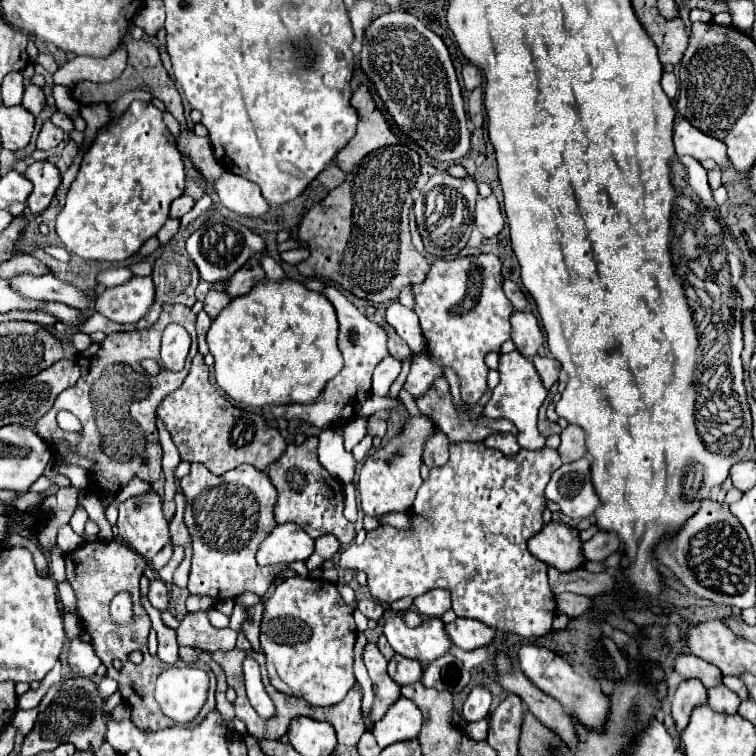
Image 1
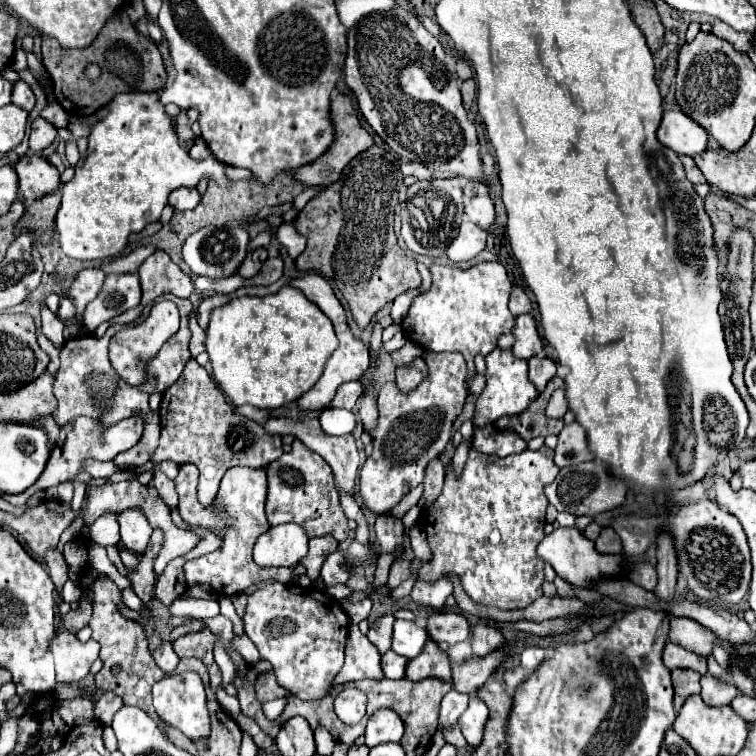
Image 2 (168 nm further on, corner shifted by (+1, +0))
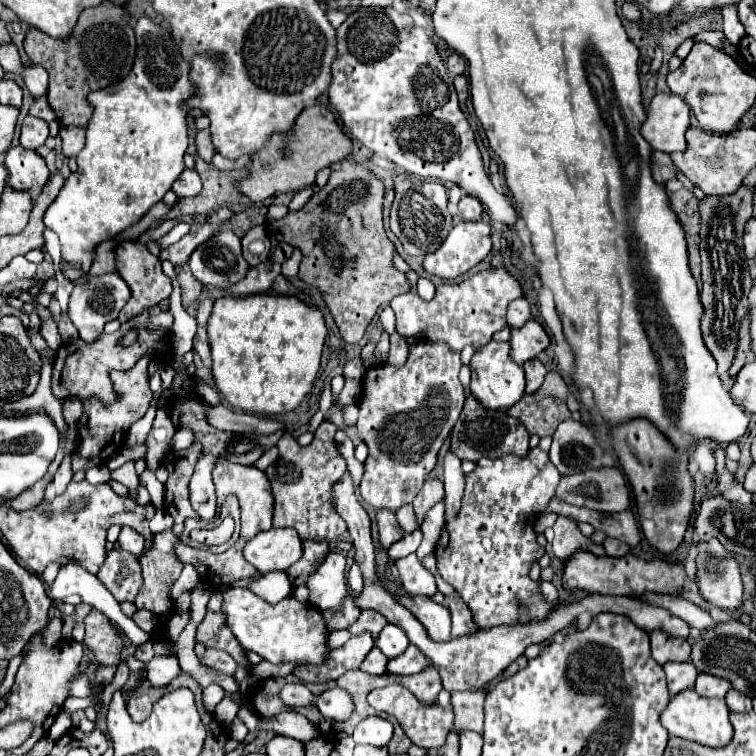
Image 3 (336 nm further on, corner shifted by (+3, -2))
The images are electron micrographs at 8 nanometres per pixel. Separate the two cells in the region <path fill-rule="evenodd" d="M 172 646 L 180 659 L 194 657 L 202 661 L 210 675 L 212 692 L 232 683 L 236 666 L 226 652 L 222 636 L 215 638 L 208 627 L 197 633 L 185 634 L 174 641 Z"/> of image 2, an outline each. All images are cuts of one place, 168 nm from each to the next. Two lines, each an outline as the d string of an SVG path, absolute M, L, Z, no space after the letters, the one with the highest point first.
M208 627L197 633L185 634L172 643L174 652L184 658L199 658L208 669L210 675L210 688L212 692L216 692L222 684L222 671L213 655L213 646L215 645L215 637Z
M216 636L215 638L215 645L213 646L213 655L222 671L222 684L223 686L232 683L234 679L234 675L236 673L236 666L232 661L232 658L226 652L226 648L224 647L224 640L222 640L222 636Z

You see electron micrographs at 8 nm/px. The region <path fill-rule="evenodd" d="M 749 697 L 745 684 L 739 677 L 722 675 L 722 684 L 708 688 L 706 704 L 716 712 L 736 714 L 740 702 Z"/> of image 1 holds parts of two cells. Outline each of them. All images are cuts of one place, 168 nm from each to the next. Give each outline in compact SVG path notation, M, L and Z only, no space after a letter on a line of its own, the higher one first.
M722 675L722 683L723 685L727 686L729 690L735 692L735 694L738 694L741 701L750 697L747 689L745 688L745 684L743 684L742 680L740 680L739 677Z
M723 683L708 688L707 698L706 704L708 704L712 710L724 714L736 714L741 702L739 695L729 690Z

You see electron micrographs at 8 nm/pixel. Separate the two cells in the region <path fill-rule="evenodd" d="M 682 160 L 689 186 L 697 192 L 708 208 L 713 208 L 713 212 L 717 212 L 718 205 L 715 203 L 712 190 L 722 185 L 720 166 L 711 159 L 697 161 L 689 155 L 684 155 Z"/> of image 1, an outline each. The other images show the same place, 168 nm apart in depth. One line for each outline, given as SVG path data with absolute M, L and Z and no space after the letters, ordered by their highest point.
M684 155L682 160L689 186L697 192L699 198L702 198L708 208L713 208L713 212L717 212L718 205L715 203L711 188L709 187L707 172L701 167L700 161L695 160L695 158L689 155Z
M711 159L700 161L700 164L701 167L704 168L704 170L707 172L708 183L711 191L720 188L722 185L722 172L720 166L718 166L717 163Z

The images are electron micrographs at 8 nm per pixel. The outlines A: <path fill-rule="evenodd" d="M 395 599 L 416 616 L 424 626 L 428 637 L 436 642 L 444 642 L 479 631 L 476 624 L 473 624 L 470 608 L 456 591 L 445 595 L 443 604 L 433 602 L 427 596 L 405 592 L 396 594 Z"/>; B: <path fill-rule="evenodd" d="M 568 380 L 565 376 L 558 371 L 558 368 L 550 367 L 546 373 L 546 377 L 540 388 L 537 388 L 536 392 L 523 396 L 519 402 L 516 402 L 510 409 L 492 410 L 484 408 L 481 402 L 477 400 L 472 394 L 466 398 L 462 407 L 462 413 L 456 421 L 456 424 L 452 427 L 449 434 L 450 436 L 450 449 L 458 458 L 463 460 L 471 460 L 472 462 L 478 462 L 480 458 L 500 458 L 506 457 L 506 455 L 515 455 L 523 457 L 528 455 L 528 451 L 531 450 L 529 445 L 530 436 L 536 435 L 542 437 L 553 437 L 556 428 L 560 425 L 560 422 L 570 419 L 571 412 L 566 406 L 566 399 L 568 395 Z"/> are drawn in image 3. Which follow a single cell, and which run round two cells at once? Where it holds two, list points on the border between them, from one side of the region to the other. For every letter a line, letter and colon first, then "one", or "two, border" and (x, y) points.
A: two, border (442, 604), (450, 614), (450, 634), (452, 637)
B: two, border (507, 410), (519, 421), (531, 434)

